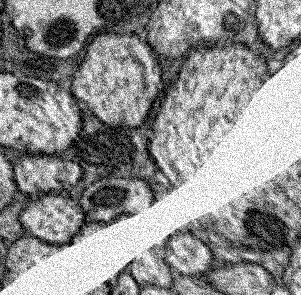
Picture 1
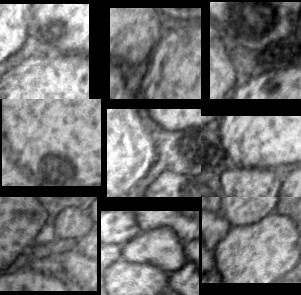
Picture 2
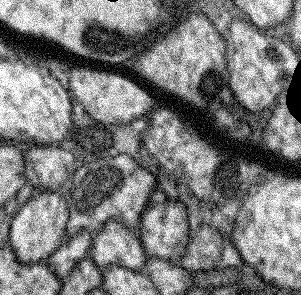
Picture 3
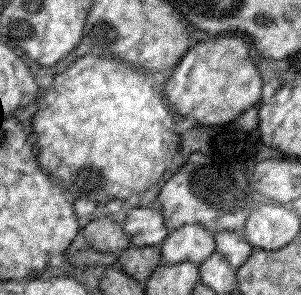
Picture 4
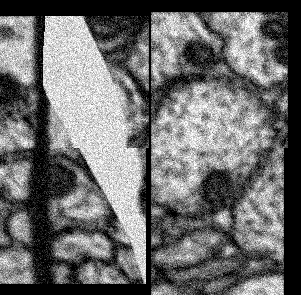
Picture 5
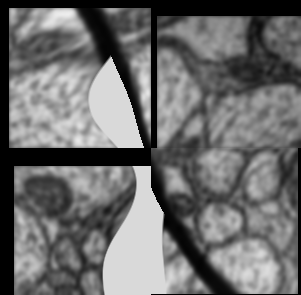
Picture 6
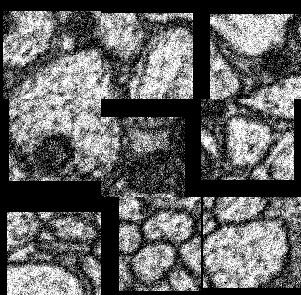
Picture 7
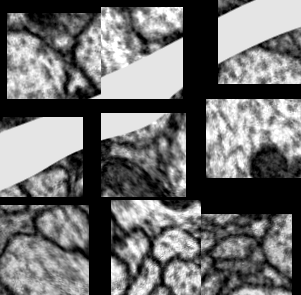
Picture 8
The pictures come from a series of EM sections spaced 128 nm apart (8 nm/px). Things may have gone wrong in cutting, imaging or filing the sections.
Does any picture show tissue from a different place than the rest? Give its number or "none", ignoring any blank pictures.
none

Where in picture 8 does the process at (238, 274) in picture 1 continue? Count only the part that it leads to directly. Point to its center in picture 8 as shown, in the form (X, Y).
(232, 247)

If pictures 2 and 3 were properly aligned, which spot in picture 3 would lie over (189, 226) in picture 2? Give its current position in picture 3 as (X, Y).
(92, 215)

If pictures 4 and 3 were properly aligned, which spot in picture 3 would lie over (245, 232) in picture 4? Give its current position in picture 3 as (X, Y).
(63, 234)

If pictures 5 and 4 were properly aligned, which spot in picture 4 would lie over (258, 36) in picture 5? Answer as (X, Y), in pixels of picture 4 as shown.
(51, 11)

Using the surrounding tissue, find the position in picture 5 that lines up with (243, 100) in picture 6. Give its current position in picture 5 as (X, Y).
(9, 126)

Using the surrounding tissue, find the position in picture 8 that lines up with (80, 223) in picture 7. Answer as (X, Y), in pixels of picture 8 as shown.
(225, 242)

